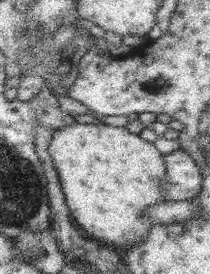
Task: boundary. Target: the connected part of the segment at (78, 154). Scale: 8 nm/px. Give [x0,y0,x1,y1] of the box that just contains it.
[48,122,166,249]

